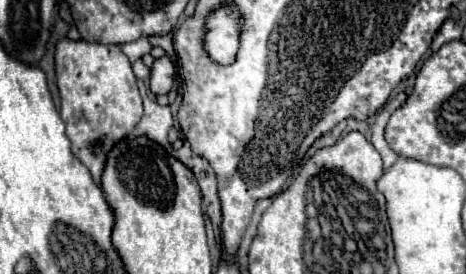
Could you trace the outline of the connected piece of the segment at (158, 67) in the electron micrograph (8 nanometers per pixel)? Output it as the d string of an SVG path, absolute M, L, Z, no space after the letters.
M170 56L156 58L150 68L150 90L154 94L168 94L174 82L174 74L176 74L176 64L172 62Z

